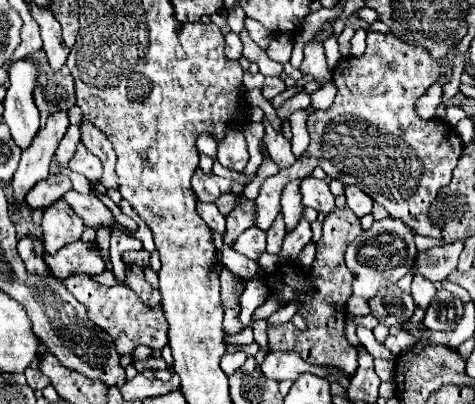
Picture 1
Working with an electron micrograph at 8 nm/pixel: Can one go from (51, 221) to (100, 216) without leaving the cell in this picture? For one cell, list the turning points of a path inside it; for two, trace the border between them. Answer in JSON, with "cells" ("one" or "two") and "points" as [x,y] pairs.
{"cells":"two","points":[[63,198],[64,200],[66,200],[68,204],[70,204],[72,210],[74,210],[74,212],[78,214],[79,219],[82,219],[85,225]]}

